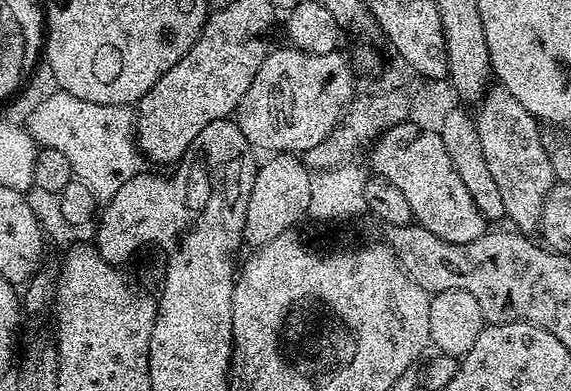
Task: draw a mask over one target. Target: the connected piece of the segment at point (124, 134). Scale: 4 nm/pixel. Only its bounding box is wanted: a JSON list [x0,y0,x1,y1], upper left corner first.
[24,89,144,205]

